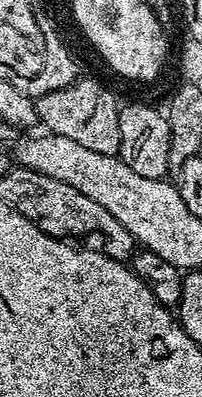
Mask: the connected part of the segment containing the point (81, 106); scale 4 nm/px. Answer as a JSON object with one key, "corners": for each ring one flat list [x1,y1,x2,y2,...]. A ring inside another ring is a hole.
{"corners":[[78,78,63,90,51,90,36,97,37,119,46,133,71,138,95,154,115,156,119,153,119,114,117,96,109,88,104,88,97,80]]}

